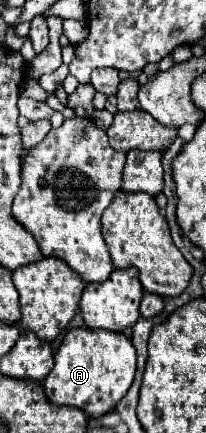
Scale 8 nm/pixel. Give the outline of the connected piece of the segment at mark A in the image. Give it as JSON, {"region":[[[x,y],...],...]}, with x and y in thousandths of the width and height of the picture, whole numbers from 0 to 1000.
{"region":[[[422,755],[325,764],[267,815],[267,848],[209,880],[218,912],[267,935],[383,940],[442,963],[490,963],[558,945],[655,871],[646,792],[568,764],[451,764]]]}

